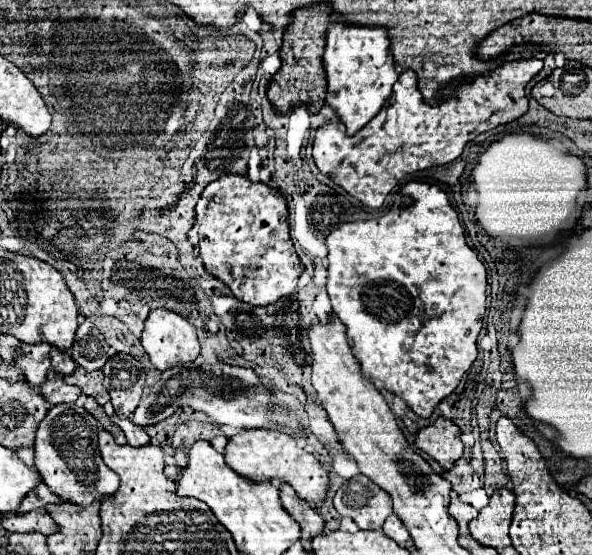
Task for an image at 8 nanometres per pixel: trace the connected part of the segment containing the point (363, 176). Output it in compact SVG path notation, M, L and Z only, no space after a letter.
M520 59L520 61L512 61L506 63L498 69L494 69L490 73L490 79L476 79L472 83L472 89L468 95L462 97L454 97L450 99L450 103L442 103L438 107L430 107L422 101L420 91L416 89L416 73L410 71L402 71L402 75L398 77L398 81L394 83L394 103L388 105L386 109L386 121L384 121L384 129L370 129L366 135L364 131L356 133L356 135L348 135L346 127L342 121L328 121L322 127L316 129L316 137L314 137L314 151L312 157L316 161L316 167L328 175L334 183L338 183L342 189L346 189L352 197L356 197L358 201L362 201L368 207L382 207L386 195L396 187L396 183L414 171L420 169L428 169L428 167L436 167L436 165L446 165L450 161L454 161L456 157L462 155L462 149L468 141L472 141L474 137L478 137L484 131L490 131L498 125L506 125L518 117L522 117L528 111L528 99L526 99L526 85L528 81L540 71L542 61L540 59Z

